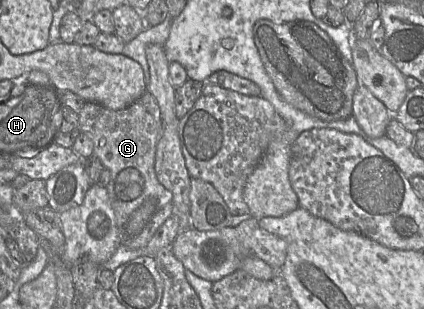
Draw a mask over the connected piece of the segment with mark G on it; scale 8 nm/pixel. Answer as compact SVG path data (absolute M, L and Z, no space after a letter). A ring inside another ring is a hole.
M147 90L137 101L120 110L85 102L78 113L78 129L90 137L94 155L110 171L110 181L106 188L116 217L120 245L130 249L144 249L158 228L173 214L172 193L159 182L155 173L156 146L162 135L163 122L154 96Z

